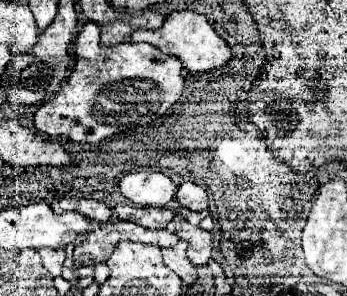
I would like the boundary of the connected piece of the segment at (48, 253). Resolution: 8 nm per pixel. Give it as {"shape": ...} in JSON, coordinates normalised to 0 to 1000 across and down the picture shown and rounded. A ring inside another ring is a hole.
{"shape":[[[115,838],[110,851],[121,865],[127,905],[150,932],[173,932],[179,926],[179,899],[184,899],[184,872],[190,872],[190,851],[184,845],[144,845],[144,838]]]}

